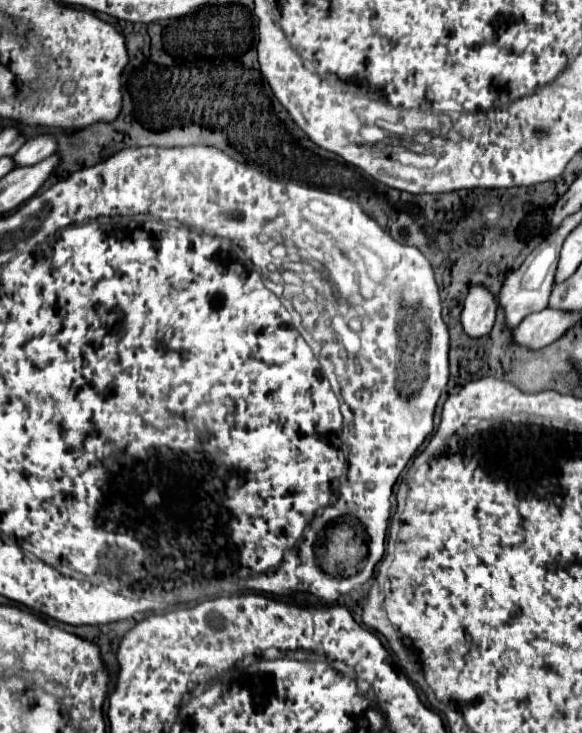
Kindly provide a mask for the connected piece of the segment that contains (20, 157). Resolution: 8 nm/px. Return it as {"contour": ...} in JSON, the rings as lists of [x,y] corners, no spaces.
{"contour":[[[40,133],[20,147],[20,151],[14,155],[14,161],[18,167],[34,165],[34,163],[50,157],[52,153],[56,153],[56,149],[58,149],[56,137],[52,133]]]}

